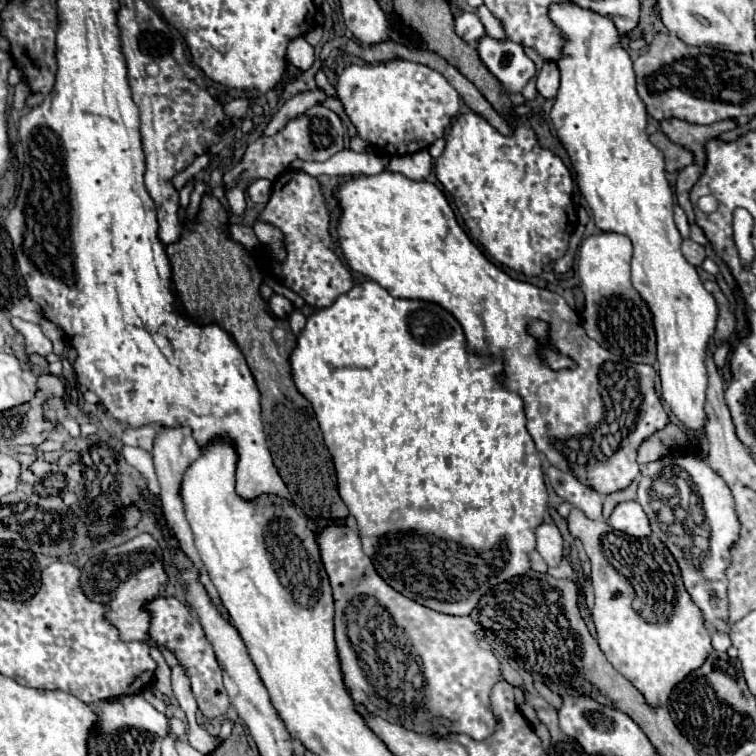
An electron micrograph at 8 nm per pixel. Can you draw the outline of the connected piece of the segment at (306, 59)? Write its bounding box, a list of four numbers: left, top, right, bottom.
[287,37,315,71]

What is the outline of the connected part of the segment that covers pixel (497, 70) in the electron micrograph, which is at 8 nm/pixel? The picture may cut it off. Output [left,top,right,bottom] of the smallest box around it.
[477,37,535,93]

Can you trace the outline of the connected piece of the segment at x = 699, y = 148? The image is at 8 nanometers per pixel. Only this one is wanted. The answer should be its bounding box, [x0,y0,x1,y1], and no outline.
[661,119,737,165]

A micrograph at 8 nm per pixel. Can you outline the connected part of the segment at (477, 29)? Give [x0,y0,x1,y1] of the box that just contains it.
[455,13,485,43]

